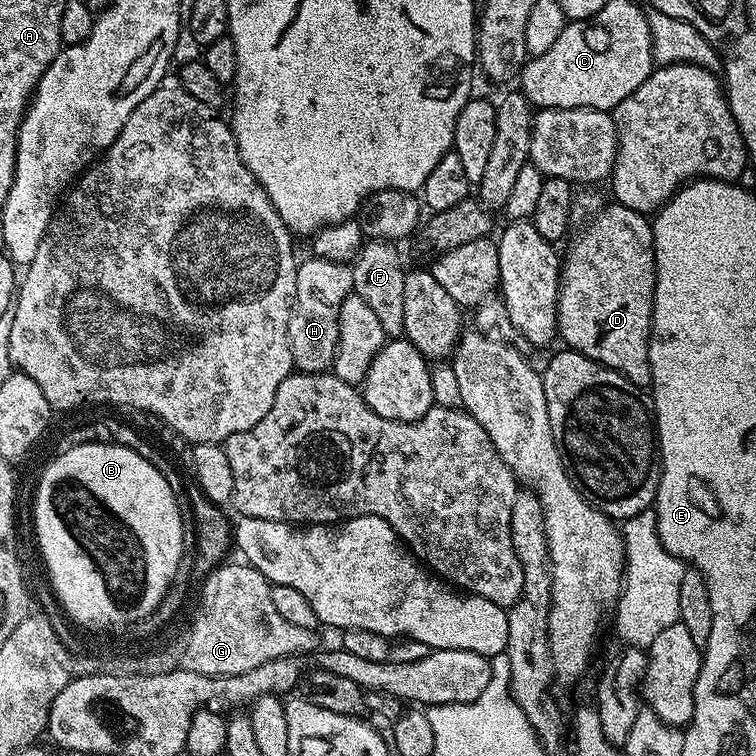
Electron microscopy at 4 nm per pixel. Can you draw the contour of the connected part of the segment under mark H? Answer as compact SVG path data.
M317 256L307 259L301 259L296 270L296 297L288 327L292 362L301 372L328 372L340 337L340 303L353 295L352 265Z

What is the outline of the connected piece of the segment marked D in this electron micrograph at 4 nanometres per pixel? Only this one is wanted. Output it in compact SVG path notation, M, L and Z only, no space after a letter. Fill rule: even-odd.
M615 202L605 203L604 207L591 217L583 225L580 237L573 242L562 256L560 266L560 301L558 302L558 314L556 322L558 325L558 336L565 340L567 347L574 352L580 352L586 358L597 360L608 368L620 372L630 382L634 382L640 388L647 389L652 382L652 371L650 370L650 358L648 357L648 335L652 333L652 303L654 302L654 290L656 289L656 259L654 258L654 234L652 233L652 220L643 212L635 212L626 206Z

